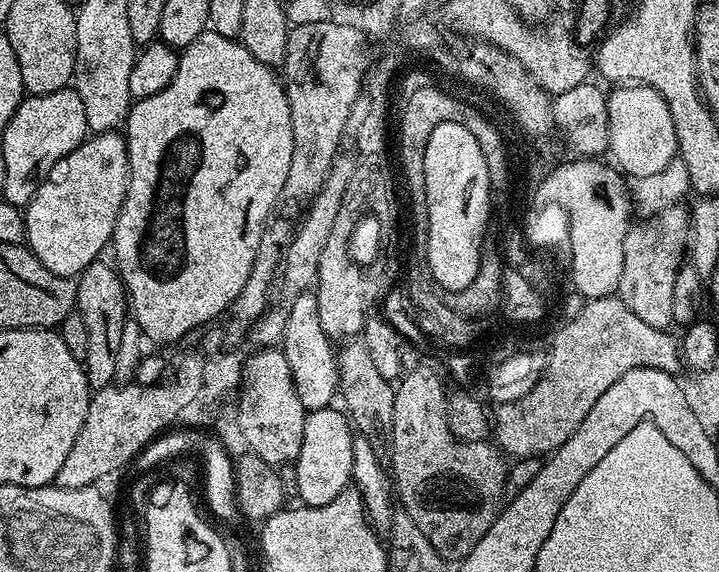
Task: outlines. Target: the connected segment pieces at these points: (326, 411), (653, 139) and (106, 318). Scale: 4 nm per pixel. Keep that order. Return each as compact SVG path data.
M329 406L307 413L306 427L302 429L302 450L298 450L298 458L294 462L298 474L296 496L301 505L309 508L326 506L326 502L334 502L334 498L338 498L338 494L342 494L342 490L352 484L353 439L354 429L347 415L339 407Z
M625 82L611 90L613 92L607 93L606 102L606 118L610 126L608 152L613 156L611 159L625 177L637 176L640 180L651 181L678 156L670 106L666 106L658 90L645 84Z
M97 262L86 266L86 270L81 272L76 280L76 311L82 314L87 328L90 330L90 347L86 349L86 358L82 363L84 373L88 375L88 387L92 390L109 387L115 381L115 354L118 352L124 321L130 316L130 305L124 291L124 282L111 263L104 263Z

